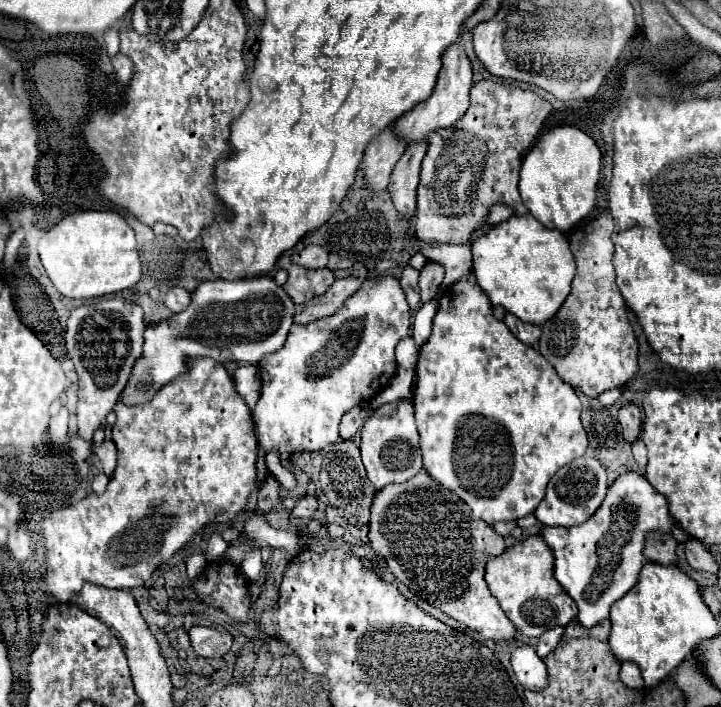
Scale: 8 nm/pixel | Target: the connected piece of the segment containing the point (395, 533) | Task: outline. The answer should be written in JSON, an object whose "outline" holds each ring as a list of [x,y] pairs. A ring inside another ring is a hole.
{"outline":[[[420,470],[408,482],[392,484],[376,492],[368,538],[392,574],[420,600],[440,608],[486,638],[514,638],[516,628],[484,580],[486,562],[500,556],[506,548],[504,538],[484,520],[474,520],[468,504],[432,480],[426,470]]]}

